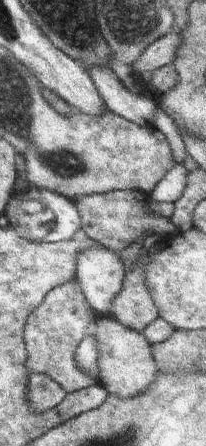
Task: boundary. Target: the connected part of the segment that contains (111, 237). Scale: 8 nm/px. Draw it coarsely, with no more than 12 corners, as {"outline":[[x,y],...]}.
{"outline":[[133,190],[74,199],[82,231],[119,255],[150,234],[170,219]]}

